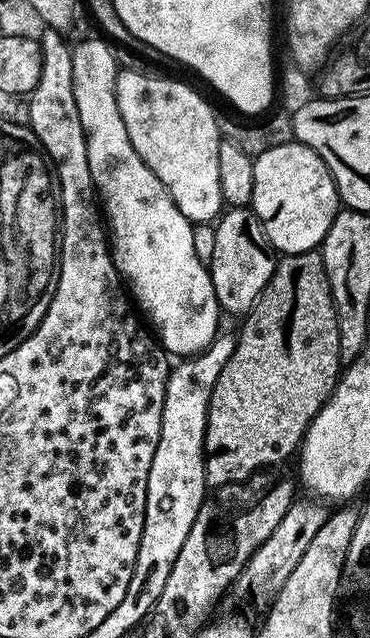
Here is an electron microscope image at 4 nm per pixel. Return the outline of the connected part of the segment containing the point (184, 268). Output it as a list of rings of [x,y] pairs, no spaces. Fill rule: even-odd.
[[[89,38],[86,42],[72,47],[73,91],[75,104],[79,108],[79,120],[83,124],[87,140],[87,160],[91,164],[93,185],[99,195],[108,229],[111,231],[113,263],[117,265],[117,272],[127,283],[132,297],[136,301],[138,298],[142,308],[149,313],[154,326],[152,329],[162,347],[170,355],[197,356],[208,349],[219,333],[217,327],[219,307],[213,281],[202,255],[195,252],[194,223],[185,218],[183,212],[179,212],[179,208],[173,203],[173,199],[166,192],[163,183],[157,179],[155,172],[151,172],[151,168],[147,168],[139,152],[135,152],[131,136],[127,136],[127,124],[123,124],[123,116],[117,103],[119,65],[117,66],[116,56],[109,51],[110,43],[105,42]]]

